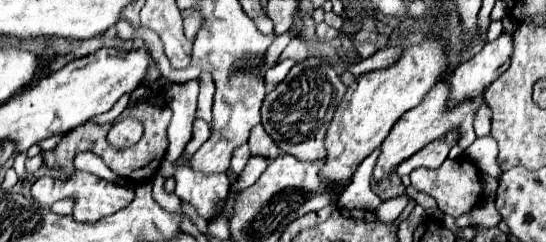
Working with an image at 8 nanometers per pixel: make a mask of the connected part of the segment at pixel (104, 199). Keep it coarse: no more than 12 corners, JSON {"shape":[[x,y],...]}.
{"shape":[[74,171],[40,177],[32,199],[48,209],[74,199],[76,221],[98,221],[129,205],[131,186]]}

